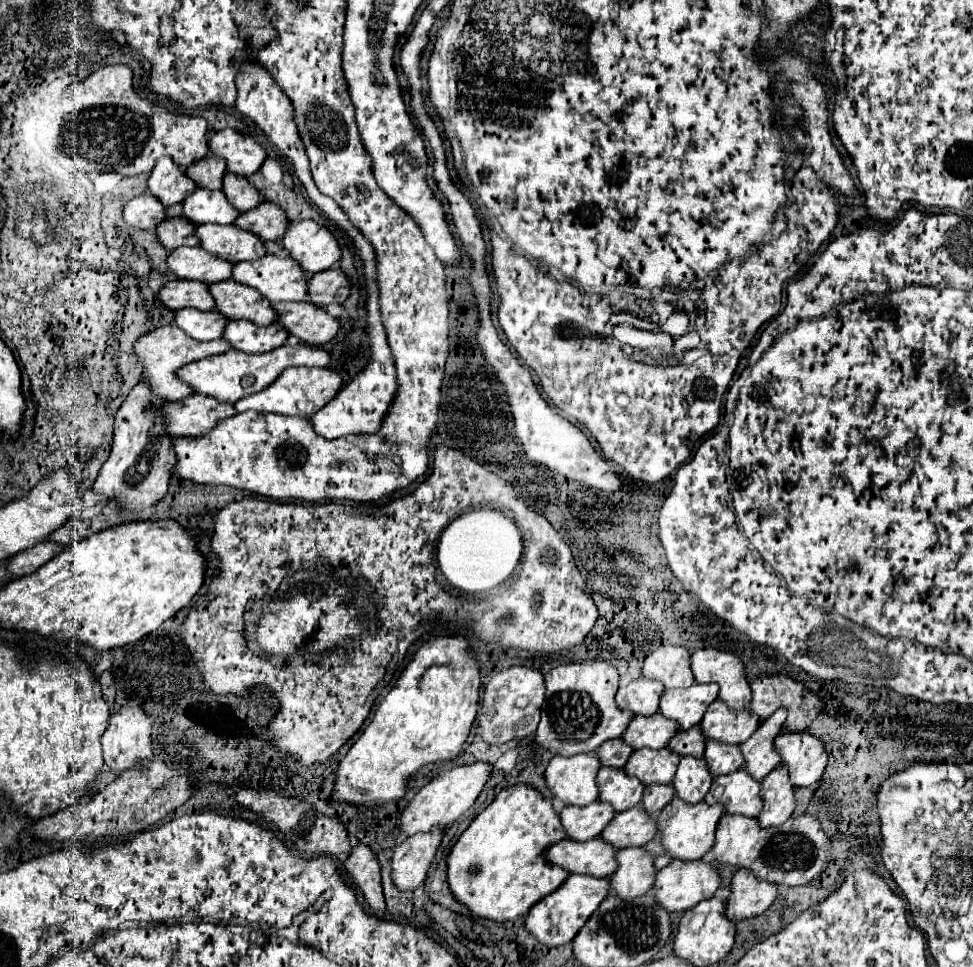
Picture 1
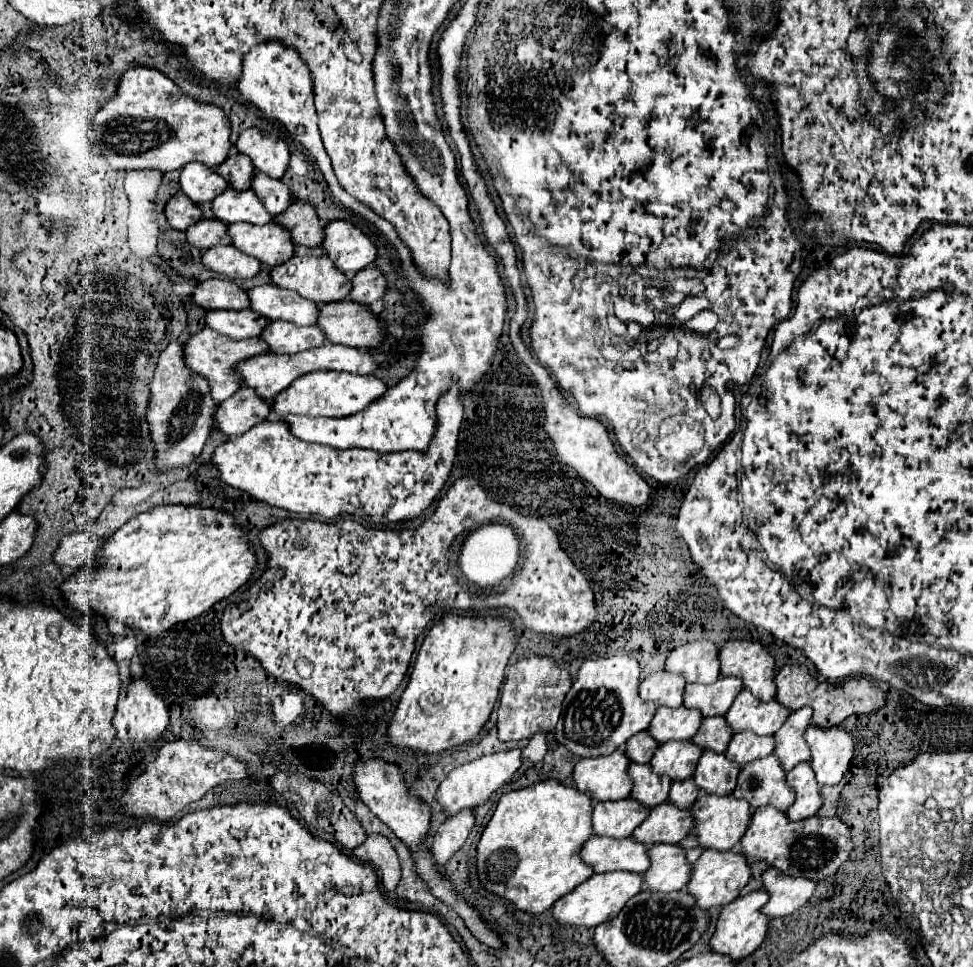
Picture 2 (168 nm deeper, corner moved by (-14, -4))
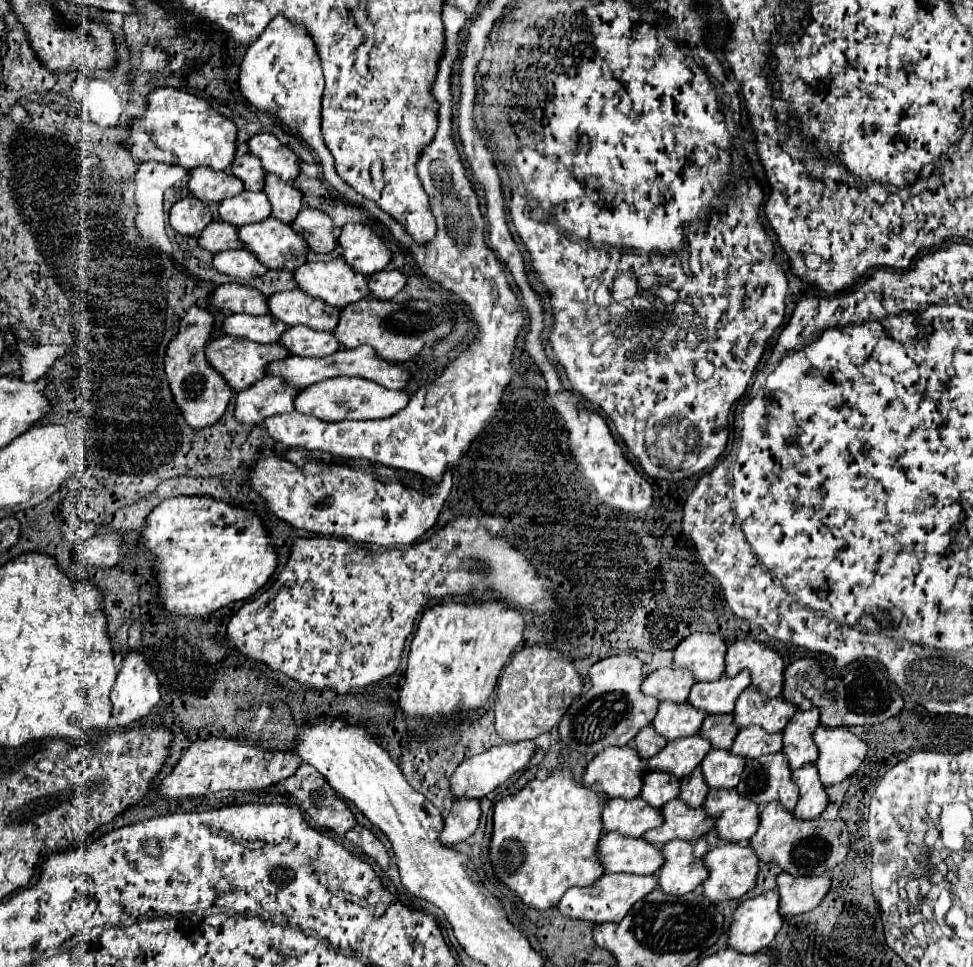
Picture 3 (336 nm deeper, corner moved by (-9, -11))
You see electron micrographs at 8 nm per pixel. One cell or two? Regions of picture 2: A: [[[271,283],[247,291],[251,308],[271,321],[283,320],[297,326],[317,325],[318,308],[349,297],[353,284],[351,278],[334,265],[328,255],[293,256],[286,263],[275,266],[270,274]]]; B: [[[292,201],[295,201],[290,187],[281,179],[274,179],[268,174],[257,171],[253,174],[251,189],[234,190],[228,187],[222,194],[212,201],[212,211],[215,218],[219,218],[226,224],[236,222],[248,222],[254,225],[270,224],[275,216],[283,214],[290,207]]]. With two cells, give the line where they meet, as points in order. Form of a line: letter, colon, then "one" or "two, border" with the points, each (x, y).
A: two, border (271, 284), (297, 292), (306, 300), (311, 300), (319, 306)
B: two, border (250, 189), (256, 194), (262, 205), (274, 216)

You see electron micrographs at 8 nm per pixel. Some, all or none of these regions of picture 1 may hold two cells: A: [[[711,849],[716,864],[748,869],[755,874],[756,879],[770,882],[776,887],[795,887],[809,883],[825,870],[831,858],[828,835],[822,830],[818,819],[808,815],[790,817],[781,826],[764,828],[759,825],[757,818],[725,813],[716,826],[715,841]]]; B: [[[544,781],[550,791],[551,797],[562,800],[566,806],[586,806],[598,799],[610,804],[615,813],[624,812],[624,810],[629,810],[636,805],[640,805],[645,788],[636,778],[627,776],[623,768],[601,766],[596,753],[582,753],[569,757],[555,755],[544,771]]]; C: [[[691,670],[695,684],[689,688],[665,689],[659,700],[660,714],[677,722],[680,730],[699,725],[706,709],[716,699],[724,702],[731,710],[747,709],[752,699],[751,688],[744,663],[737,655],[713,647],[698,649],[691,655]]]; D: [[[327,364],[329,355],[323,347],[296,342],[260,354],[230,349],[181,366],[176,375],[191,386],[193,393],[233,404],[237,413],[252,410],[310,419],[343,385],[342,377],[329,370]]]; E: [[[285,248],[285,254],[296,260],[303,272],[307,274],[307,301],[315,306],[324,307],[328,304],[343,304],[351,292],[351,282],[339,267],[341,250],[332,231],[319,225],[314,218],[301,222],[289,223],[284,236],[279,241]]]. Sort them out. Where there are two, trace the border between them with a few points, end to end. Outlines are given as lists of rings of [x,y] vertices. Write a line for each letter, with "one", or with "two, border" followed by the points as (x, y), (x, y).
A: one
B: two, border (601, 766), (595, 776), (598, 790), (597, 798)
C: two, border (695, 683), (713, 682), (718, 687), (717, 698)
D: two, border (326, 367), (287, 367), (264, 389), (247, 395), (233, 404)
E: two, border (337, 266), (323, 269), (308, 276)

